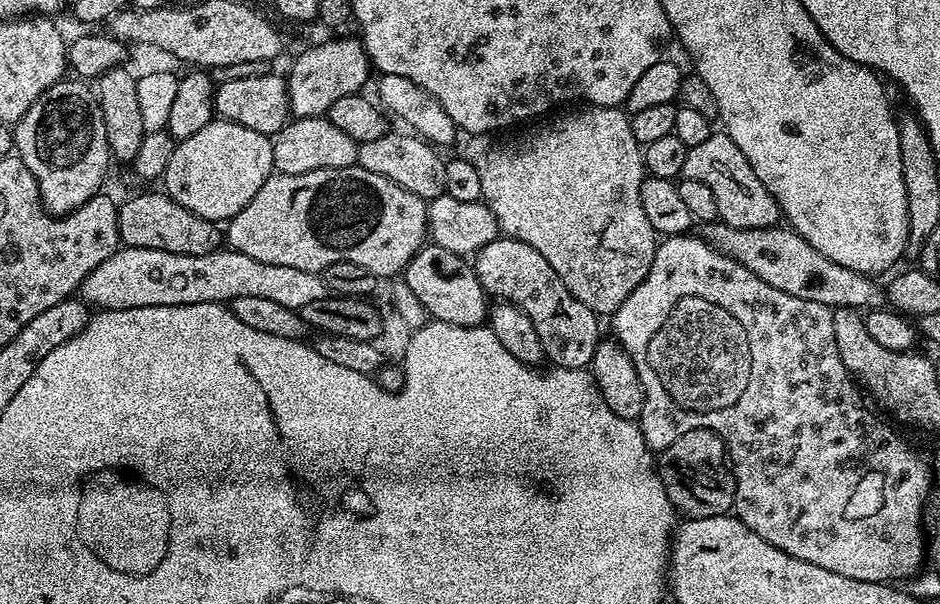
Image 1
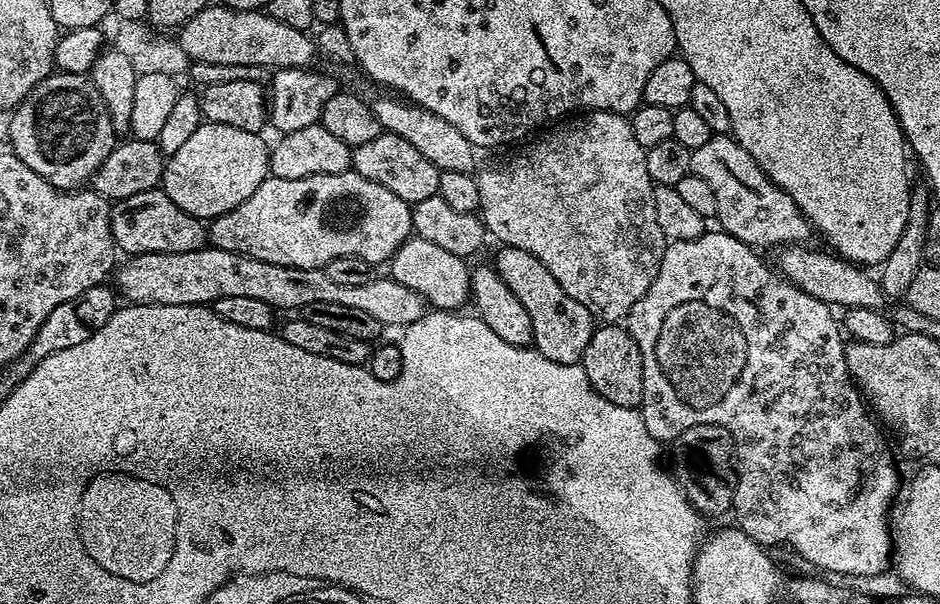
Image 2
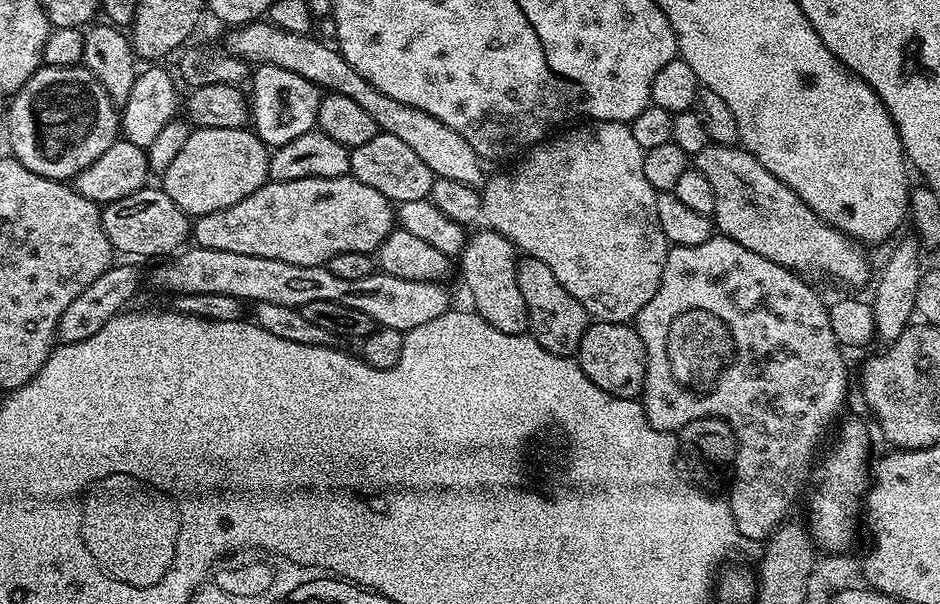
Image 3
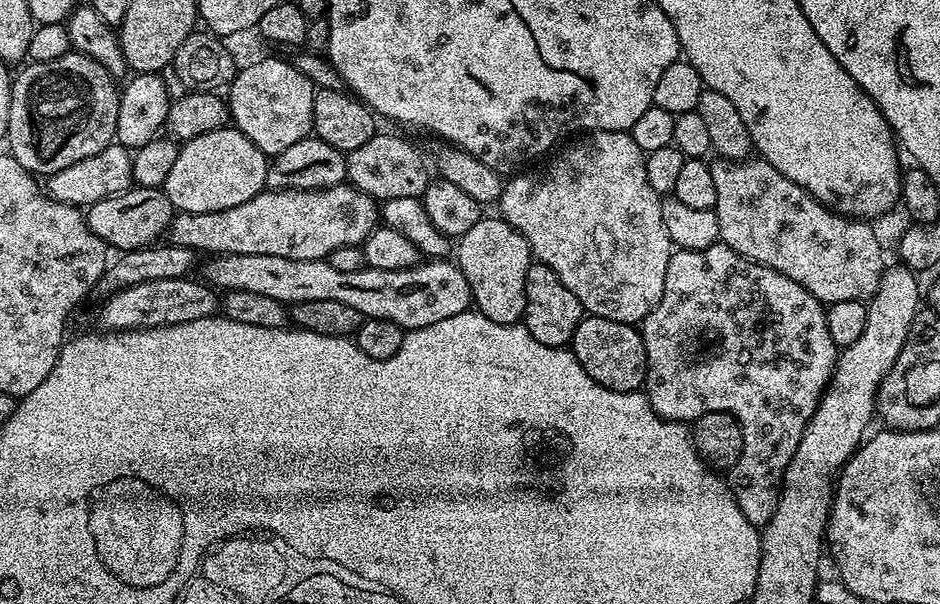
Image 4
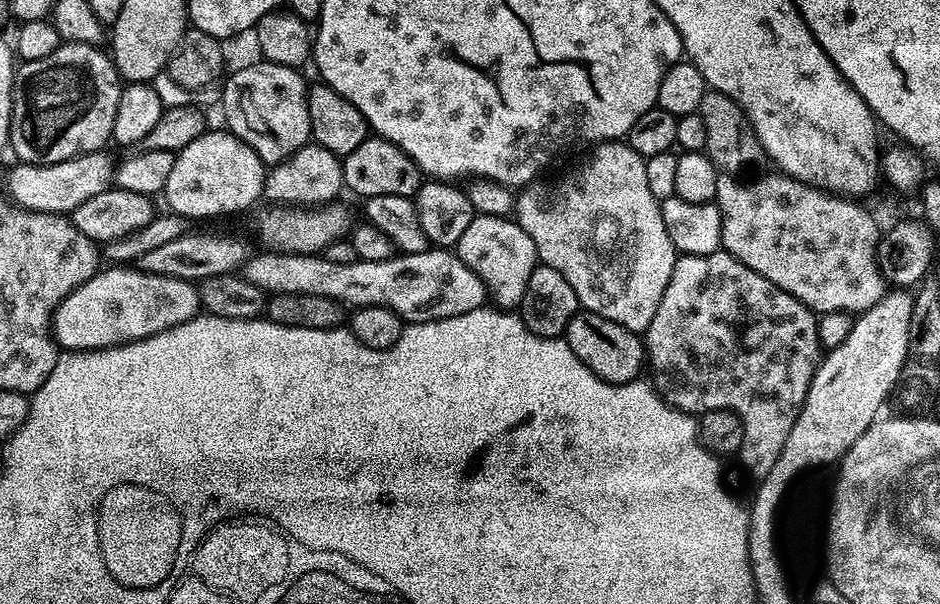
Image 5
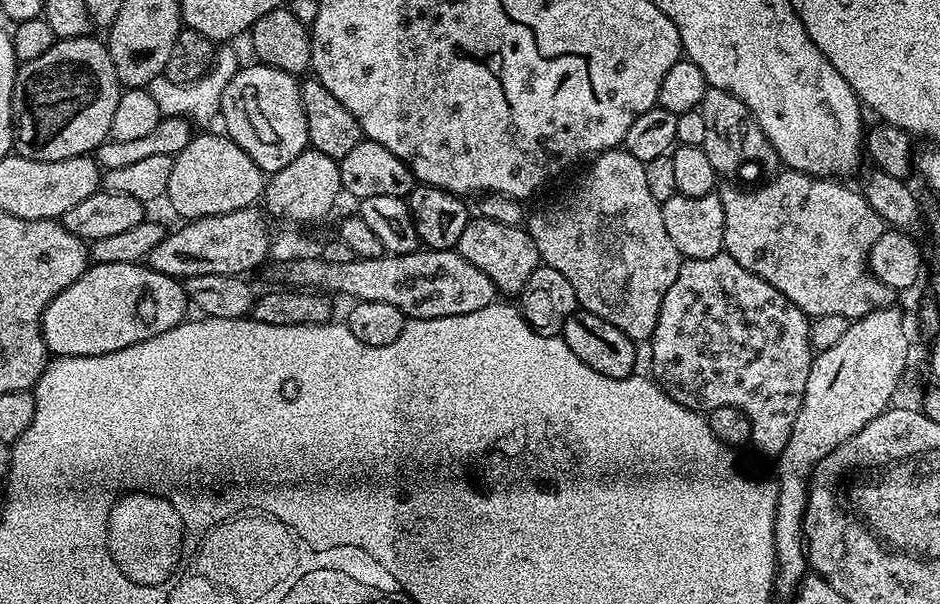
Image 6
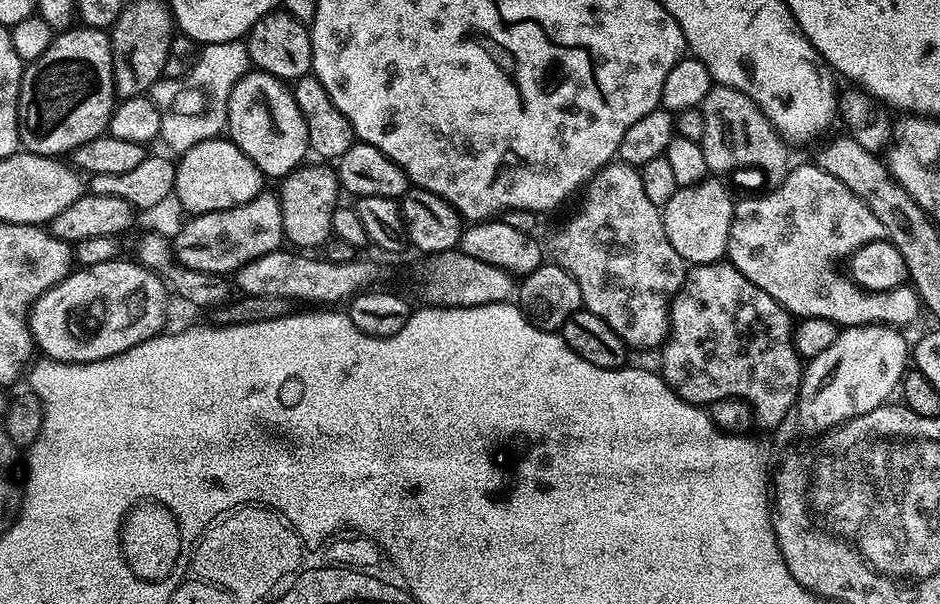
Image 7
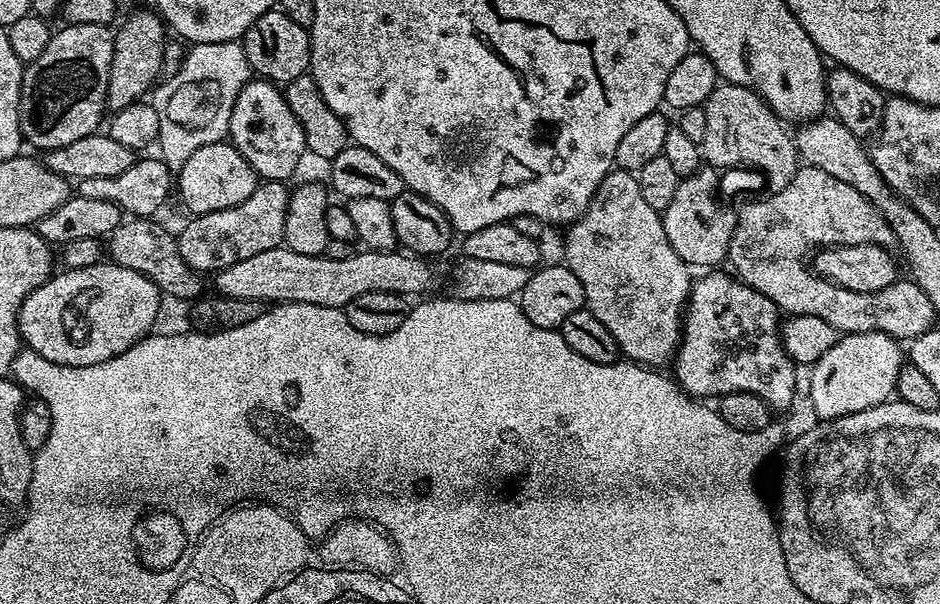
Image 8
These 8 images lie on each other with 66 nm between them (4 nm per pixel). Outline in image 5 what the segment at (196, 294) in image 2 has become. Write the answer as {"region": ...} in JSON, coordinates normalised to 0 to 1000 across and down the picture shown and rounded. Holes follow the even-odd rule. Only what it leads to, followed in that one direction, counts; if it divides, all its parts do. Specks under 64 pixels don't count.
{"region":[[[463,407],[445,421],[419,421],[406,434],[379,430],[368,440],[360,434],[347,434],[343,421],[277,414],[273,424],[263,425],[257,457],[282,487],[343,487],[343,493],[355,493],[367,507],[406,507],[423,520],[434,536],[452,536],[470,526],[483,526],[487,520],[500,520],[500,513],[509,513],[517,503],[515,469],[504,454],[504,447],[488,430],[484,416]]]}

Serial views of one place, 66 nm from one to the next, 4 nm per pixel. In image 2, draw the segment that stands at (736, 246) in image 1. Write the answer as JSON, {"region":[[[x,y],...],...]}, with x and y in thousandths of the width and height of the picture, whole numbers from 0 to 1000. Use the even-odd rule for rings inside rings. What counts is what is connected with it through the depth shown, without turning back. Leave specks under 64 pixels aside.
{"region":[[[834,407],[829,412],[830,425],[823,432],[831,457],[838,464],[849,480],[862,487],[862,493],[870,493],[889,513],[903,510],[939,512],[943,492],[935,462],[928,457],[914,437],[897,429],[882,416],[870,417],[864,407]]]}

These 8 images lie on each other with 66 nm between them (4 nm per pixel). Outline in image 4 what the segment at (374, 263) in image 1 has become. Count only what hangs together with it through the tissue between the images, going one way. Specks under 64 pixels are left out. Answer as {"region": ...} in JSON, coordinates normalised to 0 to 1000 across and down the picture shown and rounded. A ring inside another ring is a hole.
{"region":[[[367,301],[353,311],[338,315],[282,315],[276,318],[266,334],[249,341],[245,348],[227,351],[188,349],[183,359],[177,386],[178,396],[188,407],[205,411],[217,421],[287,421],[291,427],[313,427],[314,430],[343,430],[364,407],[386,406],[387,397],[402,374],[405,363],[401,333],[395,325],[385,321],[385,315],[376,311]]]}

